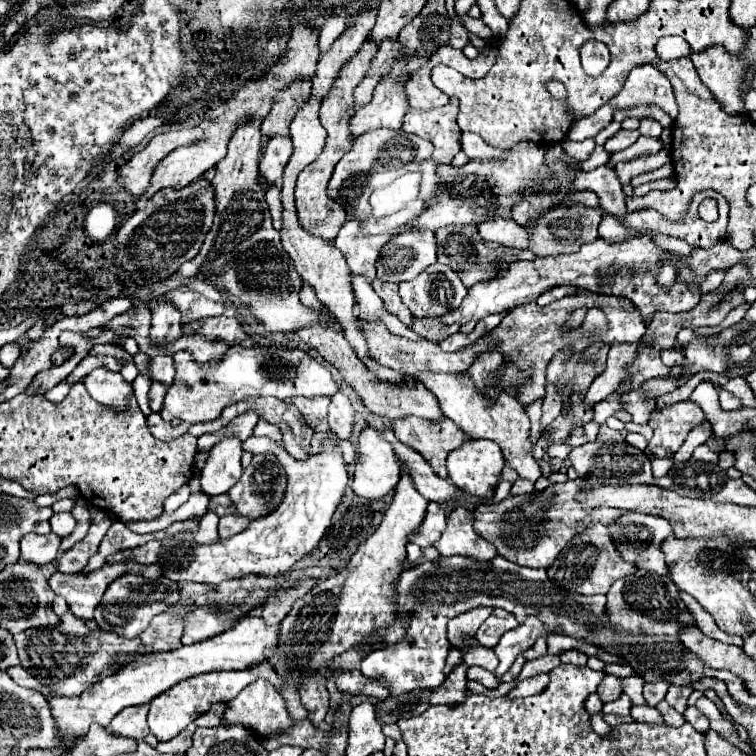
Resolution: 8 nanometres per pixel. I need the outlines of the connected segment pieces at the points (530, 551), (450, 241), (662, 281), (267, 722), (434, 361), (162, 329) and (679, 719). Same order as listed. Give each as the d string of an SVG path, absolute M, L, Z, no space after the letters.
M566 481L552 483L542 493L534 491L528 495L508 495L500 503L478 505L478 511L474 511L474 531L492 543L504 559L532 569L548 569L576 531L584 531L584 527L592 523L612 525L620 515L624 515L624 511L610 507L596 507L592 511L582 509L578 501L580 491L582 489L576 481Z
M472 225L466 227L444 227L436 231L438 239L438 261L442 265L452 267L462 283L466 287L472 287L476 283L484 283L488 279L496 279L504 273L504 267L508 267L514 261L526 261L526 259L536 259L532 251L518 251L518 249L508 249L498 243L488 243L478 235L478 229Z
M664 263L656 279L658 279L658 285L660 285L660 287L664 287L664 289L670 289L670 287L674 285L674 281L676 281L676 271L674 271L674 267Z
M258 679L252 685L248 685L246 689L242 689L240 695L236 699L232 699L232 703L226 703L226 709L222 715L222 725L232 725L232 723L252 731L258 737L264 737L264 735L276 735L280 731L290 731L296 721L290 717L286 699L280 695L280 691L276 691L276 687L272 687L272 683Z
M362 325L366 339L368 339L368 347L370 347L370 355L372 359L376 359L380 365L386 365L394 371L398 371L400 375L416 375L420 371L438 371L438 373L456 373L456 371L464 371L472 365L474 357L480 351L488 351L488 347L492 347L492 339L480 339L480 343L476 343L474 347L456 351L456 353L444 353L438 343L420 339L420 341L408 341L402 337L394 337L390 335L384 325Z
M152 299L148 303L148 309L152 311L152 343L162 343L162 341L174 341L182 335L180 331L180 311L172 307L168 301Z
M660 701L660 703L656 705L656 709L658 709L658 711L660 711L660 715L664 717L664 723L666 723L666 725L680 727L680 725L684 723L684 715L682 715L682 713L678 713L678 711L674 711L666 701Z

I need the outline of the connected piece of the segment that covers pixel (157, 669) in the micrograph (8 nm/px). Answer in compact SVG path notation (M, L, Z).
M246 615L238 625L232 629L194 643L194 645L184 645L174 651L164 651L164 653L150 653L144 657L138 657L136 661L128 663L122 667L118 673L98 681L90 689L86 689L78 697L54 697L50 699L52 715L56 719L56 727L60 729L60 737L64 741L72 741L82 737L88 727L94 723L98 725L108 725L114 715L118 715L124 707L130 705L144 705L150 703L156 695L168 691L176 683L196 677L200 673L212 673L212 671L240 671L244 667L252 667L256 663L266 661L266 653L274 651L280 647L280 623L278 625L268 625L260 615Z

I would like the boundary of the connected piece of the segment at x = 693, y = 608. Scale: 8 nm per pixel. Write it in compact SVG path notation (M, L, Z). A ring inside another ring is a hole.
M682 593L682 601L684 601L686 607L690 609L690 613L694 615L696 625L698 625L698 629L700 629L704 635L708 635L708 637L712 637L712 639L723 643L733 644L739 647L743 646L744 641L741 637L729 635L718 629L716 623L714 623L714 619L712 619L712 615L706 615L704 607L700 607L700 605L696 603L696 599L692 599L688 593Z

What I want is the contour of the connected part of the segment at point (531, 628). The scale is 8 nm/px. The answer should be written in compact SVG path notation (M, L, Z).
M528 615L528 619L524 623L520 623L516 629L504 633L502 639L498 641L498 645L494 647L494 651L500 659L500 665L494 673L498 677L502 677L508 671L508 667L514 663L518 653L532 647L534 641L544 635L550 635L550 631L544 631L544 625L536 619L536 615Z

